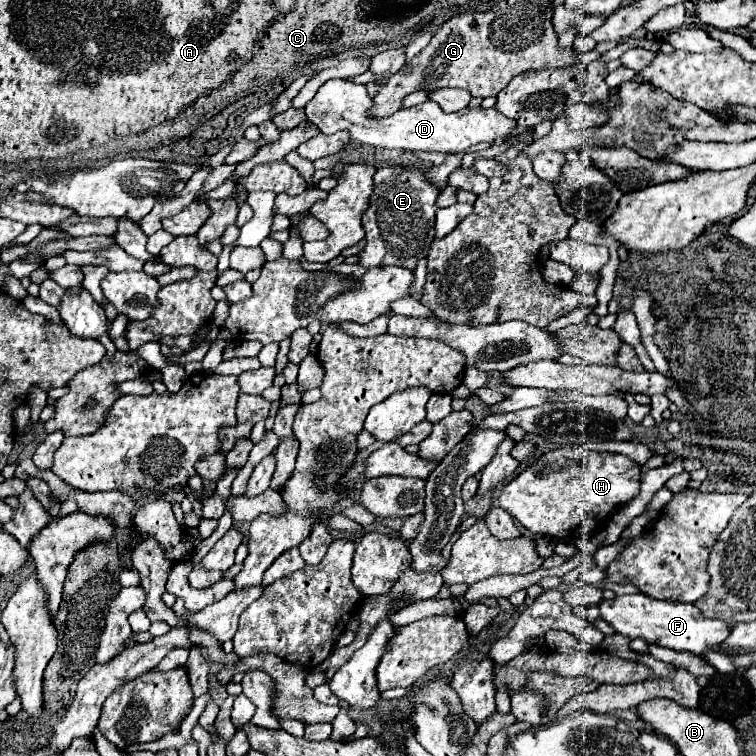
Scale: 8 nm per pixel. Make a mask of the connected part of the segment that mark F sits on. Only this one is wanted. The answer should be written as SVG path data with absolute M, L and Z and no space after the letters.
M644 594L634 596L616 596L612 600L602 600L602 618L614 626L618 634L628 638L642 638L648 644L658 644L662 648L686 650L696 656L704 656L708 648L722 652L726 656L742 654L742 650L724 650L720 644L730 634L730 626L722 620L710 620L694 604L676 604L668 600L654 600Z

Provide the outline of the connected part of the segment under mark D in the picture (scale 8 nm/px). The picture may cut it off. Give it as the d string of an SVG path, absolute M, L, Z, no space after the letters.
M332 78L326 80L316 96L304 106L306 118L318 126L322 134L334 134L346 130L352 142L368 144L374 148L392 148L392 150L410 150L410 152L464 152L468 146L478 142L504 140L516 128L516 122L500 114L496 108L464 108L454 114L446 114L436 102L424 102L420 106L402 108L388 118L372 118L368 110L372 108L372 98L366 92L364 84L352 80Z

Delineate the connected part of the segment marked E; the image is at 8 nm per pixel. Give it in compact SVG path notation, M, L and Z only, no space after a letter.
M414 164L398 166L388 180L374 186L370 208L362 216L366 246L358 252L358 264L362 264L364 268L400 266L416 270L418 260L428 256L430 244L436 238L434 214L438 210L438 194L440 186L432 184L426 178L426 170L416 168Z

